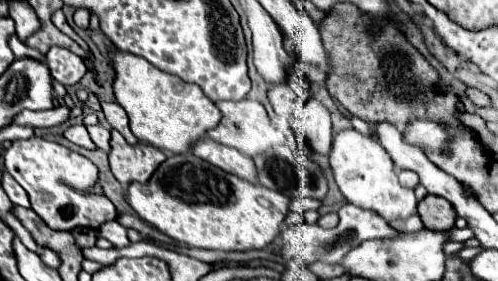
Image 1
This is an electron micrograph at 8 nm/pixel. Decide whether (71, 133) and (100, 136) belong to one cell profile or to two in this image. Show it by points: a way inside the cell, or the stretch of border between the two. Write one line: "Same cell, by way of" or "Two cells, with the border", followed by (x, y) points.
Two cells, with the border (87, 127), (88, 132), (90, 133), (90, 138), (92, 138), (92, 142), (94, 142), (95, 147)

